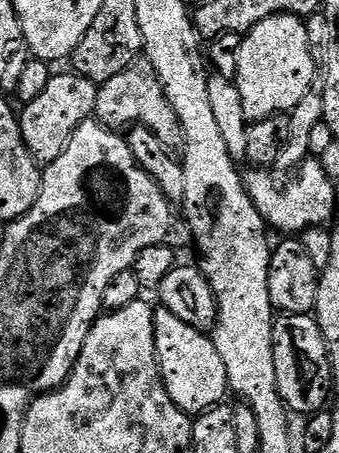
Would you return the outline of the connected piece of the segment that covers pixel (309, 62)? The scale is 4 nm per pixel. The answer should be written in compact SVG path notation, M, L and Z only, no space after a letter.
M271 16L258 22L258 26L250 29L241 39L234 83L242 94L242 110L246 110L249 122L291 113L292 108L298 106L298 102L302 102L313 84L317 83L316 60L312 57L312 44L308 41L308 28L304 24L307 23L299 16Z

